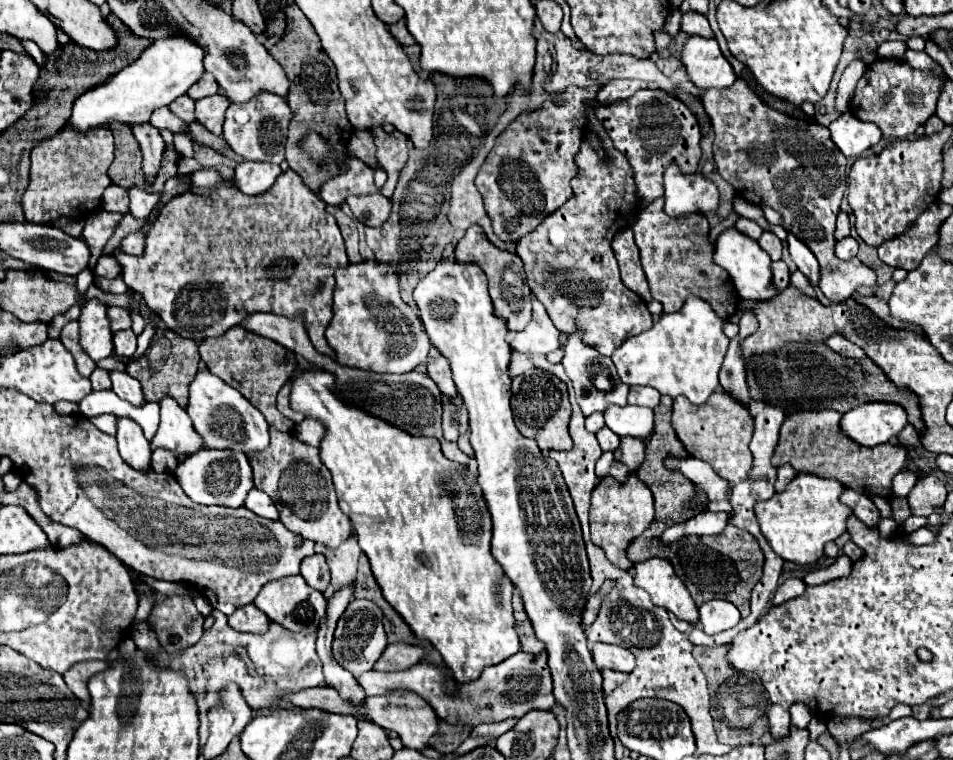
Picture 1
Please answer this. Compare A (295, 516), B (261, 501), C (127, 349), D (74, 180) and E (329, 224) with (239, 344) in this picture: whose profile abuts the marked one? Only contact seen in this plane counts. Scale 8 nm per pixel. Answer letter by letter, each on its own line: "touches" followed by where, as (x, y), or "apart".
A: touches (279, 430)
B: apart
C: apart
D: apart
E: touches (221, 334)

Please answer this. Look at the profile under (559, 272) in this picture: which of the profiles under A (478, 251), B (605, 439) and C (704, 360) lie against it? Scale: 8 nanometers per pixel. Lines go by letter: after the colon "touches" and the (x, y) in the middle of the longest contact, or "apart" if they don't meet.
A: touches (524, 271)
B: apart
C: touches (630, 337)

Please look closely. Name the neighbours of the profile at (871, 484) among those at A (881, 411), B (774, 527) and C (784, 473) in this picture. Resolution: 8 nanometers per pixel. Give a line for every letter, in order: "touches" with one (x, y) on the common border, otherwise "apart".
A: touches (856, 441)
B: touches (823, 477)
C: touches (790, 464)

